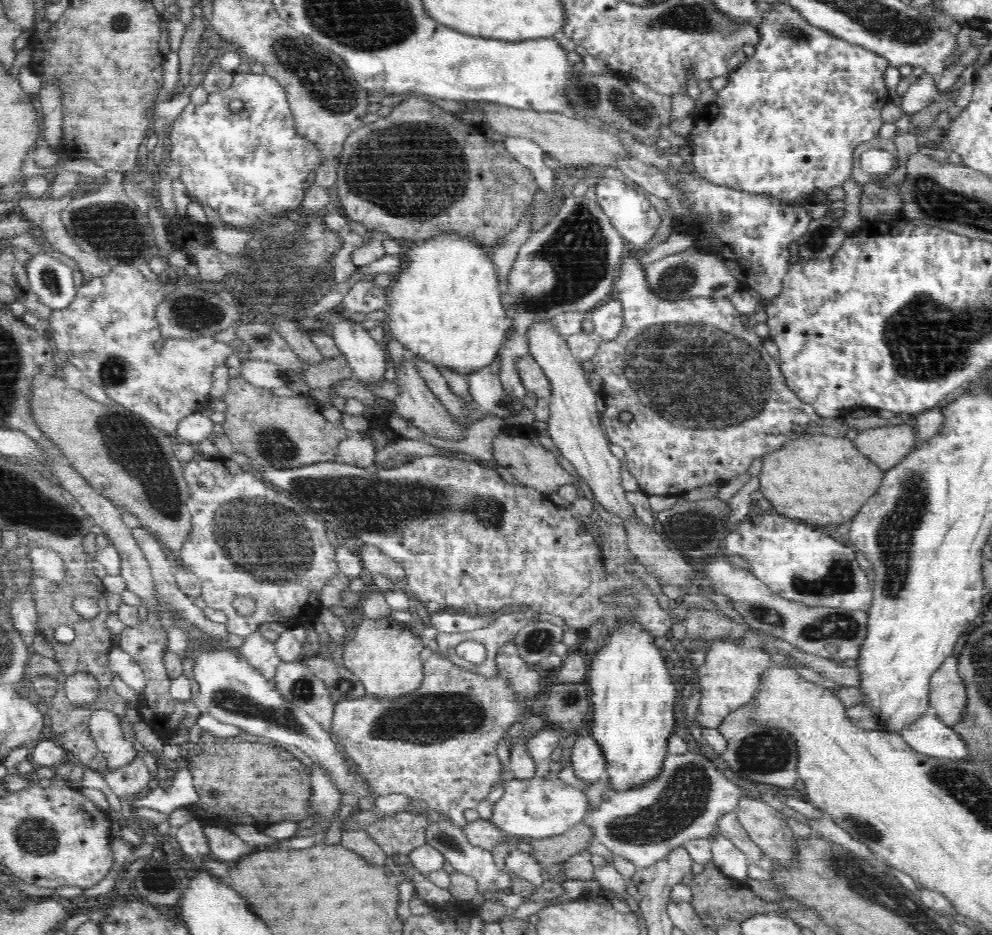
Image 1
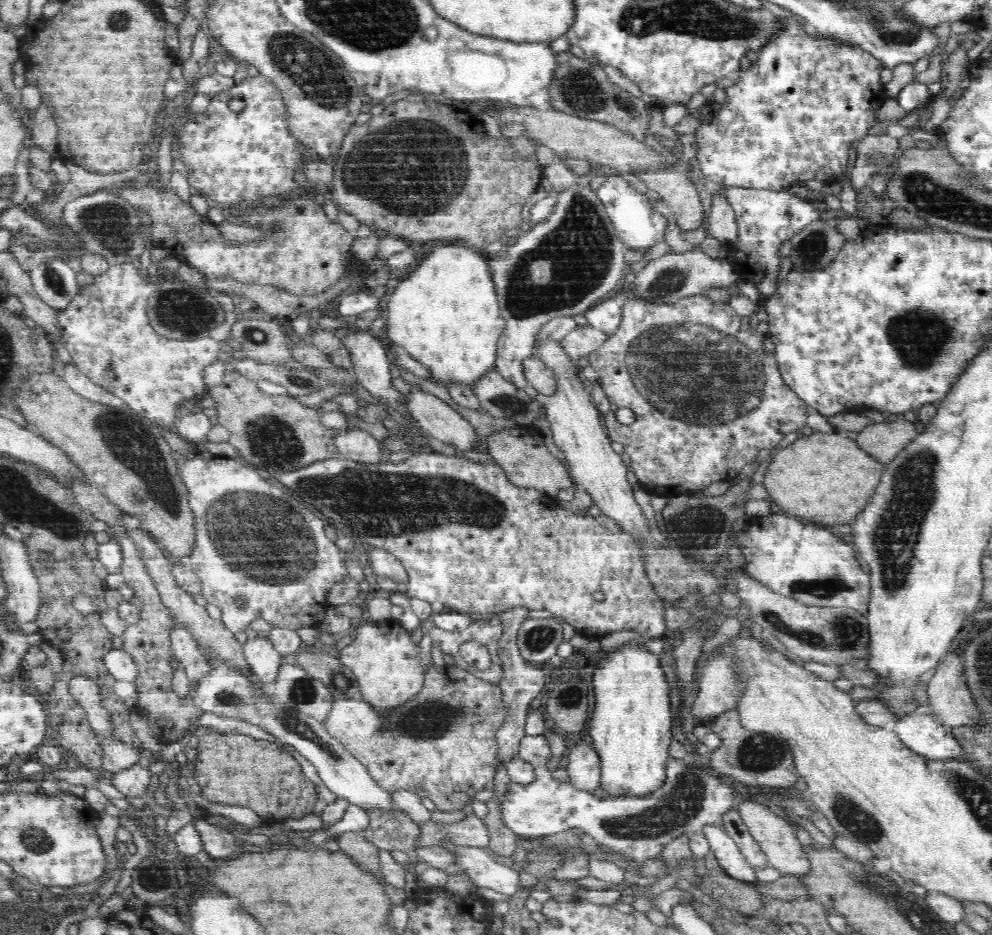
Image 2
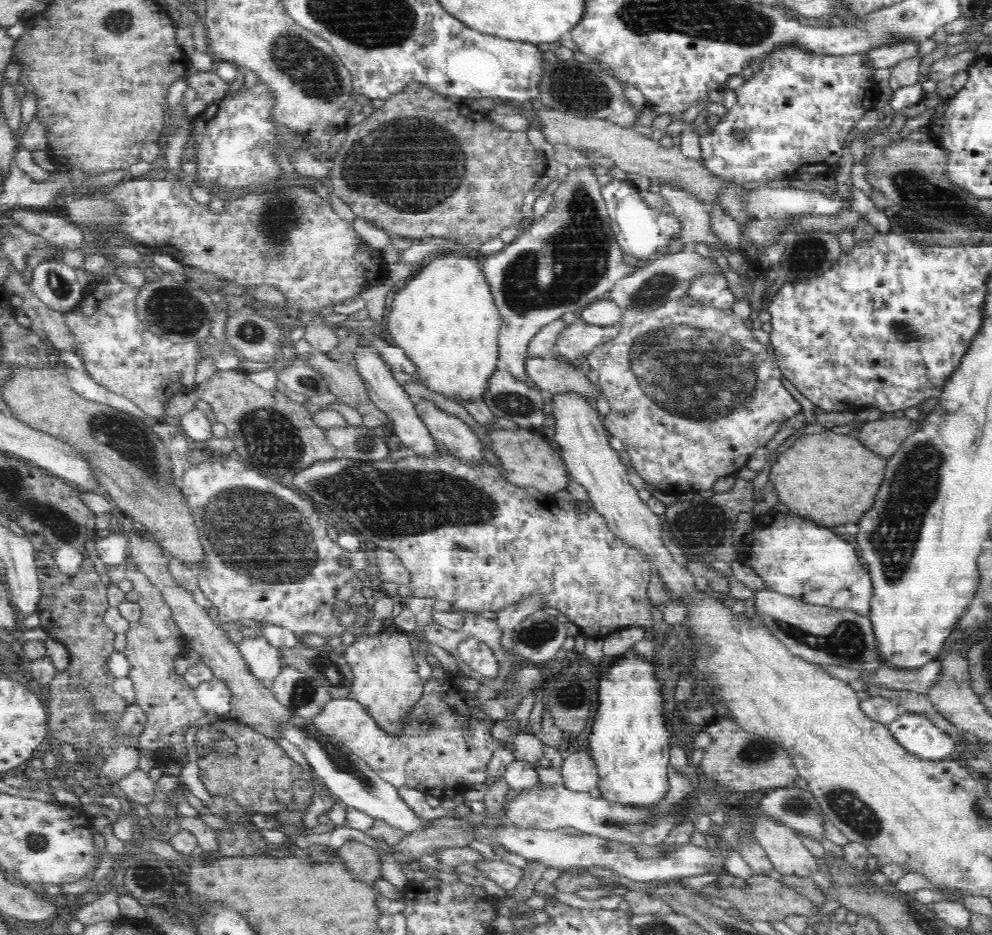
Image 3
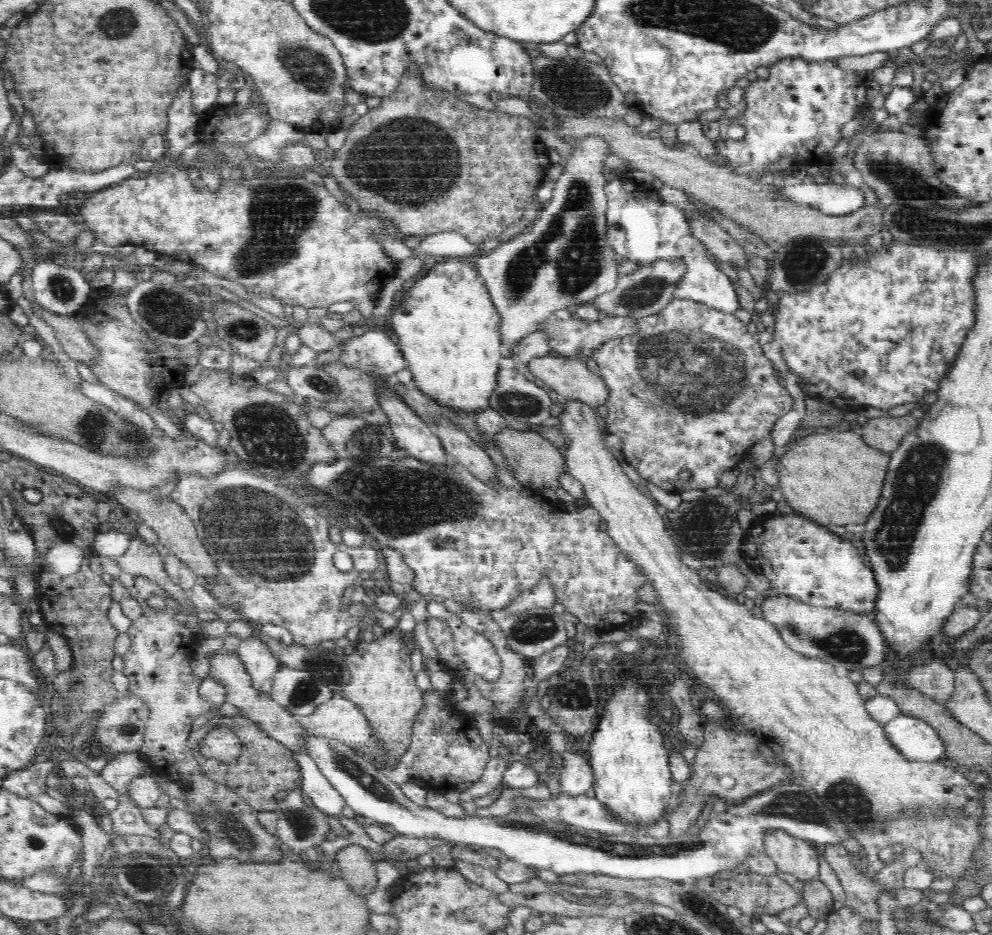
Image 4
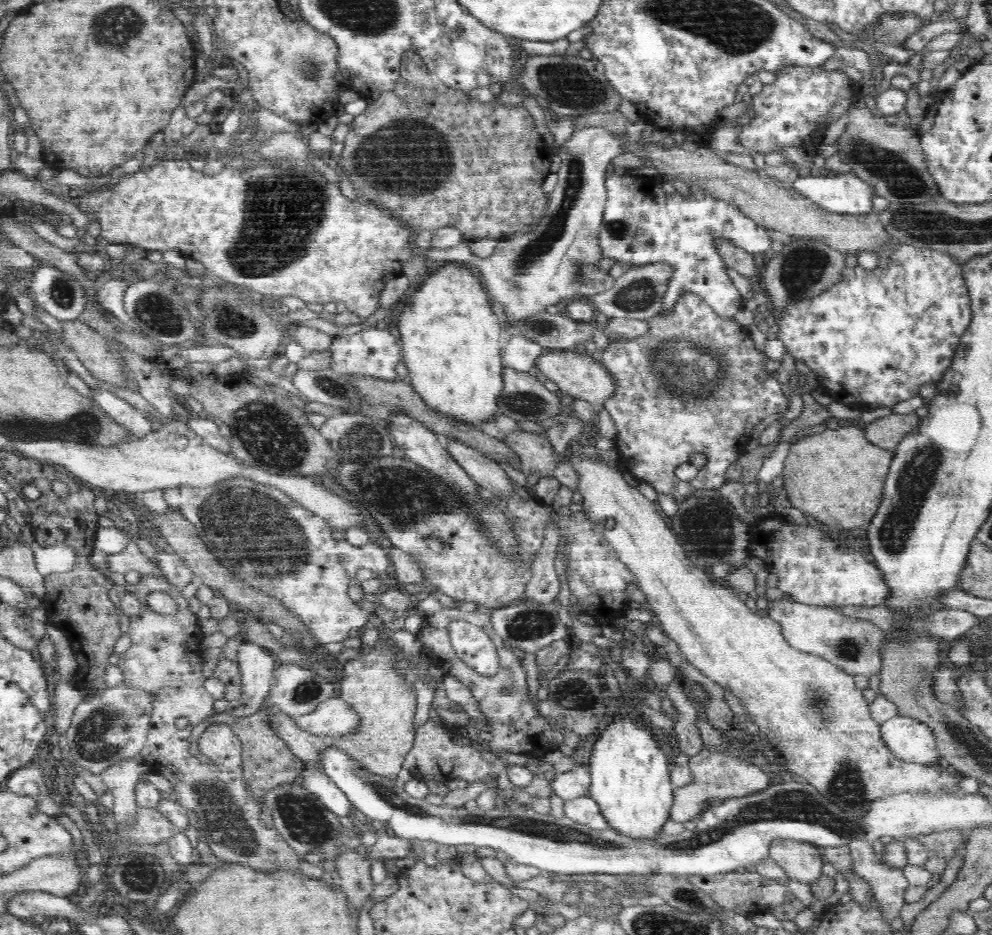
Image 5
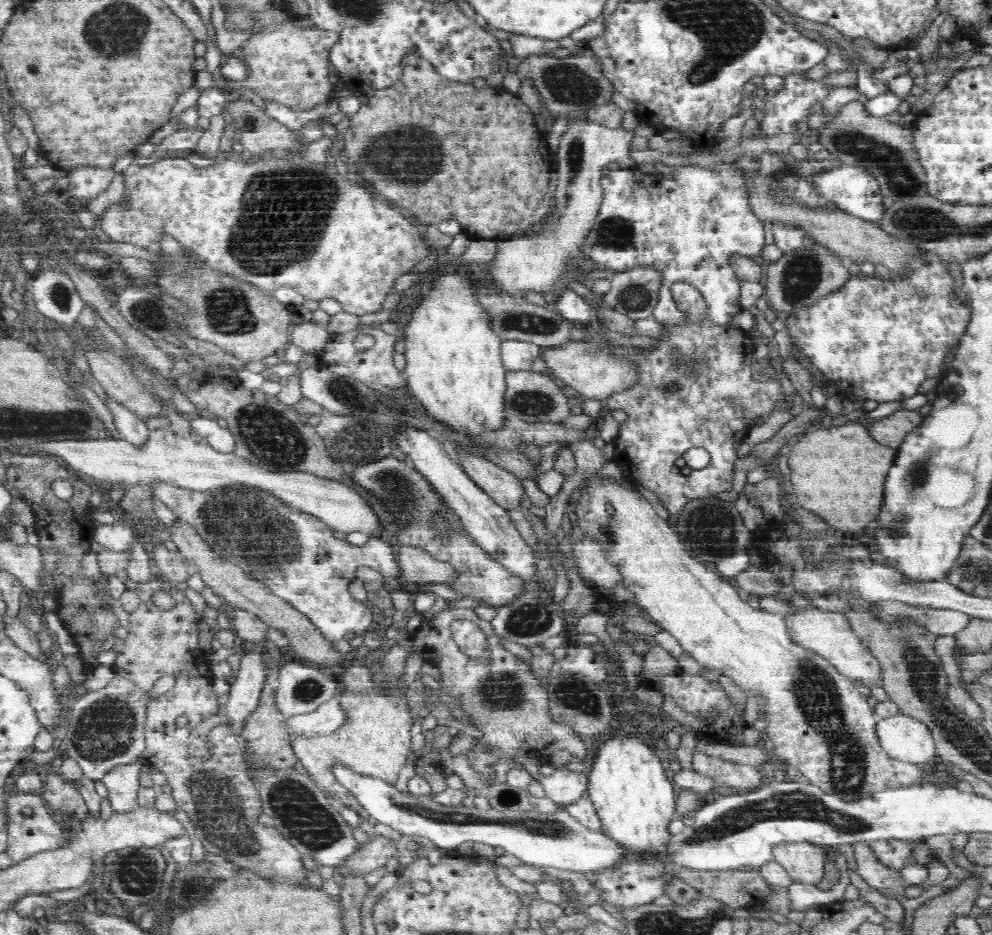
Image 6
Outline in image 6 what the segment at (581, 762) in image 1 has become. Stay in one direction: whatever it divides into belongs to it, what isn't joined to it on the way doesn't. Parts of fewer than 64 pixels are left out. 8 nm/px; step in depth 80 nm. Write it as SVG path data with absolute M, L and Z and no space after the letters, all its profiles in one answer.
M513 758L525 767L533 780L539 781L546 793L546 799L559 806L568 806L586 797L589 778L584 773L574 772L560 767L549 776L539 773L540 762L524 762L524 758Z

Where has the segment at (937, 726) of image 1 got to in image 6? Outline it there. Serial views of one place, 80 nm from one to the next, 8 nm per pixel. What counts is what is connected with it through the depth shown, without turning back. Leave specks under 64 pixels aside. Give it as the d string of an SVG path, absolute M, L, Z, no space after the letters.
M900 712L876 720L877 740L892 758L929 767L938 754L931 730L920 720Z

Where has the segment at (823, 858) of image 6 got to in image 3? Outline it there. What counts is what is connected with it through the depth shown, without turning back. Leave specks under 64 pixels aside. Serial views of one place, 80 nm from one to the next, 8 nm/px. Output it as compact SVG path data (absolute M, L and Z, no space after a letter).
M759 818L756 821L756 843L782 875L811 877L819 870L815 857L802 845L802 836L788 826Z

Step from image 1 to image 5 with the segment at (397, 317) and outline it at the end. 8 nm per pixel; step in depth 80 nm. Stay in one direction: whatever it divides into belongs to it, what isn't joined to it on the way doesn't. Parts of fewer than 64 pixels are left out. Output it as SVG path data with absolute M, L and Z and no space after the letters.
M453 263L445 265L426 279L413 294L412 298L406 301L406 308L400 314L398 324L396 324L396 328L398 328L398 332L400 333L400 340L402 341L403 359L409 370L408 382L413 387L413 390L416 390L416 393L424 399L428 408L434 409L436 412L444 414L444 416L458 416L458 418L462 418L461 424L476 426L480 426L482 422L490 420L490 416L494 416L494 414L498 415L498 396L504 389L504 368L501 364L501 353L503 350L500 348L499 338L502 326L497 315L493 313L493 308L490 306L491 300L487 292L482 288L482 285L483 283L480 282L479 275L470 266L456 266Z

